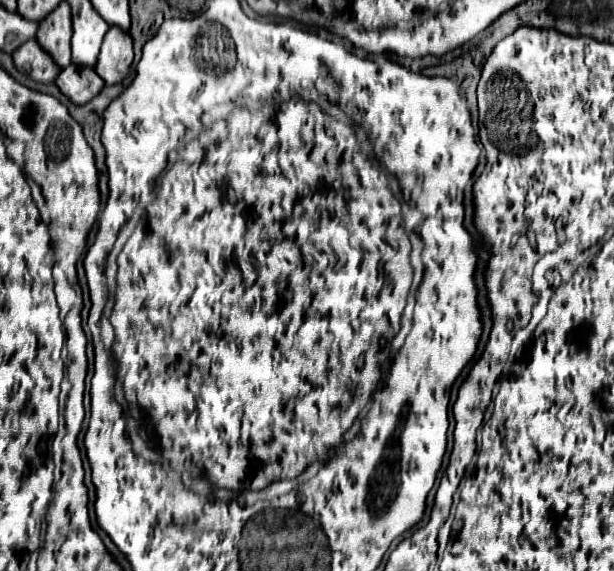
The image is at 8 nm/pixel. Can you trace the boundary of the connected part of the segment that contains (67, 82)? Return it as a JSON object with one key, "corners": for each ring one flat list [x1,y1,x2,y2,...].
{"corners":[[69,64,55,80,59,90,73,102,73,104,85,104,91,98,95,98,105,82,103,78,95,72,93,66,77,66]]}

